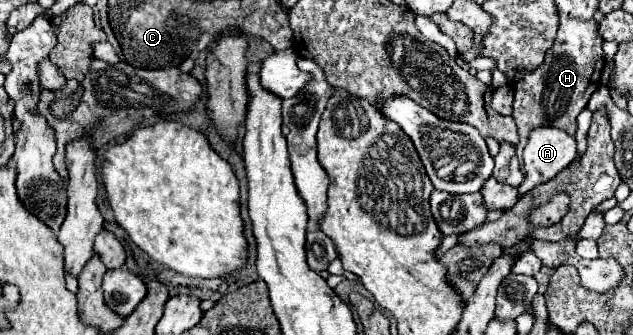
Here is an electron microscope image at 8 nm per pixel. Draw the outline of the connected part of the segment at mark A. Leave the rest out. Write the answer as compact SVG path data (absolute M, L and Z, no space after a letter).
M541 126L529 134L529 142L523 150L525 180L519 192L525 194L531 188L549 182L563 168L567 168L577 156L577 142L559 128Z

